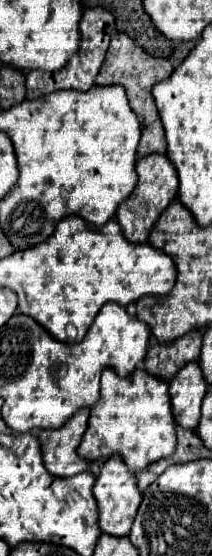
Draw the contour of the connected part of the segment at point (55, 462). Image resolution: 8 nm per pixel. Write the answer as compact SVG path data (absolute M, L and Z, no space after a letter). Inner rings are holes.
M89 408L77 412L69 422L65 422L63 428L41 430L37 434L43 452L43 464L49 474L67 478L89 470L89 462L79 458L77 454L77 446L87 430L87 420L89 420Z

